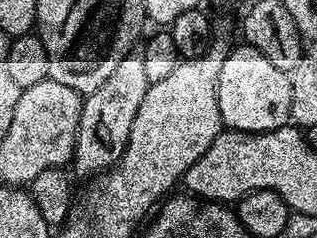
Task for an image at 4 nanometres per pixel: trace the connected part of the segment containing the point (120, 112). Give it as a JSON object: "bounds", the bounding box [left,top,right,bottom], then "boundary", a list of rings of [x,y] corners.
{"bounds":[73,52,151,176],"boundary":[[[132,52],[121,60],[121,64],[117,64],[117,68],[113,68],[109,80],[105,80],[101,88],[84,97],[73,159],[77,173],[98,176],[119,163],[127,147],[129,132],[133,132],[133,120],[137,120],[141,100],[145,100],[145,92],[150,86],[151,82],[145,76],[142,53]]]}

